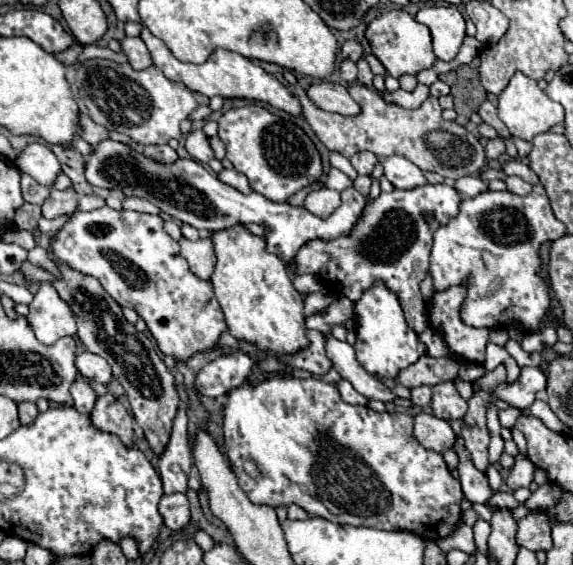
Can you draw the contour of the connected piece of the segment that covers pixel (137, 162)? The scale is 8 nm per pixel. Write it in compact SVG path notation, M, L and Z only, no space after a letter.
M110 139L94 147L92 155L86 161L84 173L86 179L96 187L122 191L126 197L130 195L146 197L160 211L168 213L180 223L188 223L202 231L216 233L222 229L230 229L234 225L258 223L266 231L264 233L266 251L278 255L290 267L294 267L292 259L304 243L312 239L336 239L338 235L346 235L346 231L354 227L358 215L362 213L362 207L366 205L366 199L354 187L350 187L342 191L342 205L330 217L320 219L310 211L306 211L304 207L296 207L290 203L274 203L254 191L248 195L240 193L234 187L218 181L218 177L212 171L204 169L194 159L178 159L172 165L162 165L130 149L128 145Z

